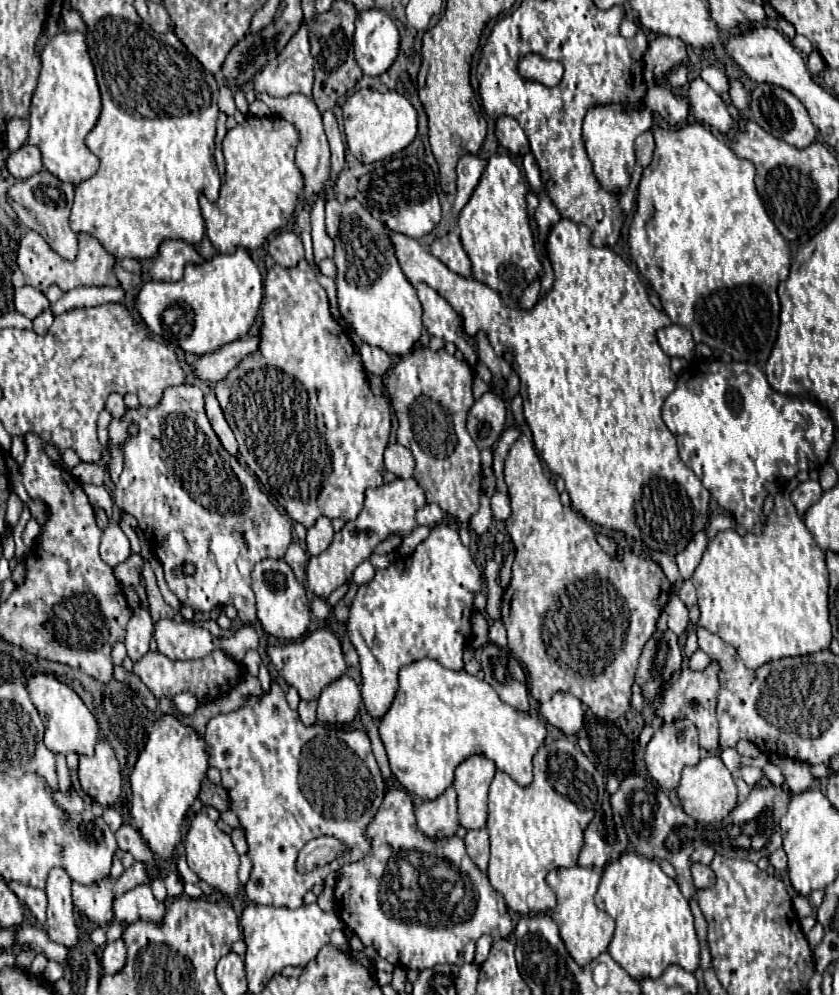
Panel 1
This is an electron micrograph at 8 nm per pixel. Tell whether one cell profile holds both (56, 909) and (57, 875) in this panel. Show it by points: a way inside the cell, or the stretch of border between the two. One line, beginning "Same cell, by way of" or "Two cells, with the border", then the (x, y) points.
Same cell, by way of (53, 883)

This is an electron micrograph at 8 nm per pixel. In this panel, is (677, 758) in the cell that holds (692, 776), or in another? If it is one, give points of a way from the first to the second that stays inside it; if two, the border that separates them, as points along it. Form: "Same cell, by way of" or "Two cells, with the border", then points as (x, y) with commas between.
Two cells, with the border (674, 792), (679, 786), (683, 769), (686, 766), (695, 766), (704, 755)

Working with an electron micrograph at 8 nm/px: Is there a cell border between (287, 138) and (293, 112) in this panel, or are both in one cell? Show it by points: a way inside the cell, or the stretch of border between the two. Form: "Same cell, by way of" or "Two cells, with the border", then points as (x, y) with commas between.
Two cells, with the border (273, 115), (281, 117), (281, 119), (294, 125), (299, 136), (299, 144), (295, 153), (295, 165), (301, 172), (304, 181), (300, 203)

